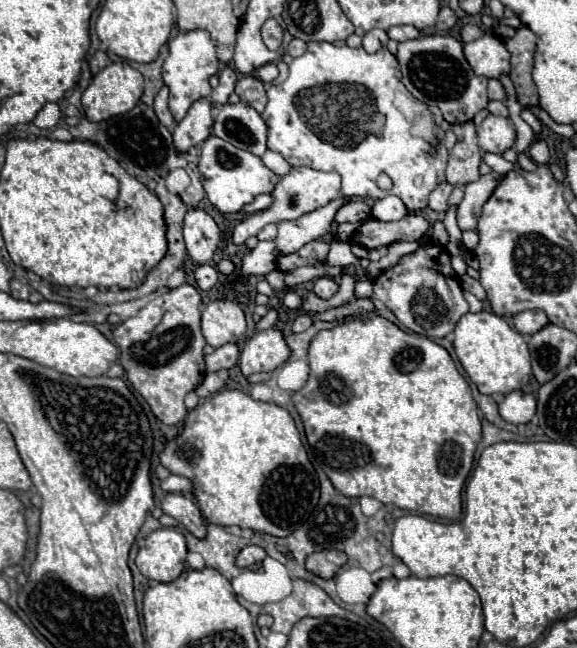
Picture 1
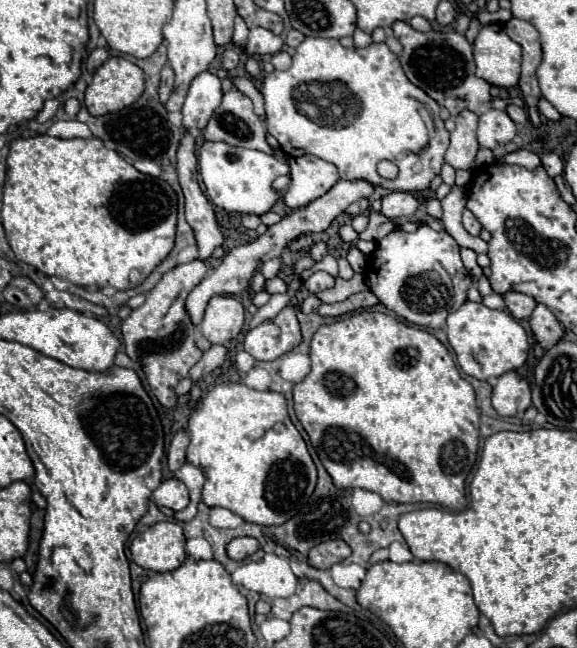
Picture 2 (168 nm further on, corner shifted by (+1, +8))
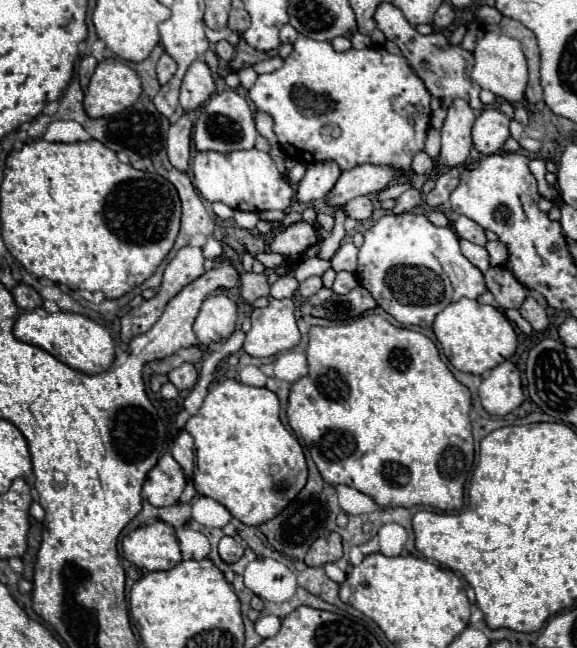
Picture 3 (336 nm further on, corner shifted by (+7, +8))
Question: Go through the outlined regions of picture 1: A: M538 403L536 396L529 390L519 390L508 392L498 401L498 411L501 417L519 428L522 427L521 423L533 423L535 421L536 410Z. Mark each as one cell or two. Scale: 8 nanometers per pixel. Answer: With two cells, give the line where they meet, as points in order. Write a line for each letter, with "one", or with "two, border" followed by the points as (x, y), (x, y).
A: one

